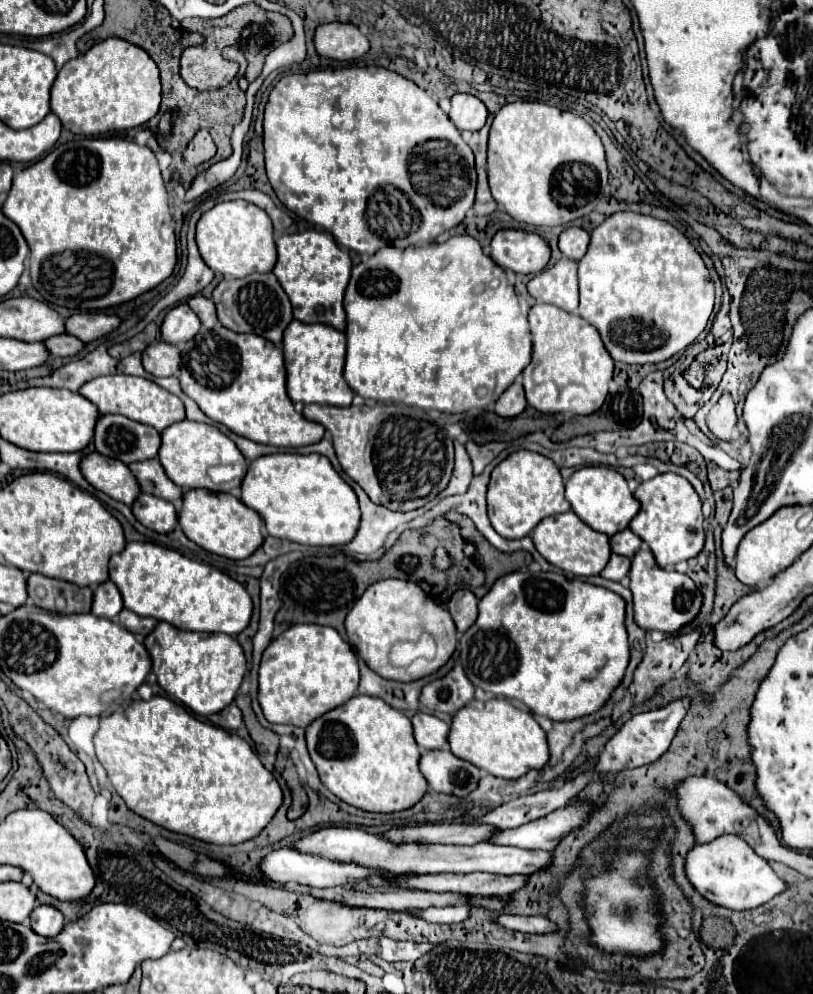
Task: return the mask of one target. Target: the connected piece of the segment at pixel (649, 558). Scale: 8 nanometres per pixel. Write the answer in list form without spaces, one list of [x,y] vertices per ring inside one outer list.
[[[640,548],[630,564],[630,592],[632,592],[632,610],[634,620],[644,630],[660,630],[672,634],[684,624],[692,622],[702,606],[702,594],[696,590],[696,584],[680,572],[664,570],[654,562],[654,556],[648,548]]]

